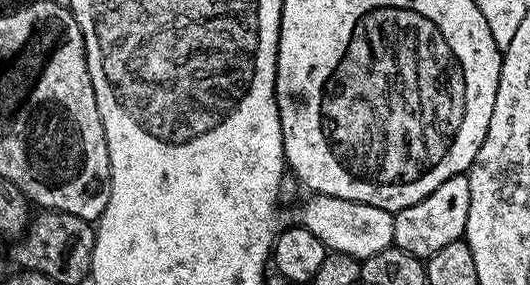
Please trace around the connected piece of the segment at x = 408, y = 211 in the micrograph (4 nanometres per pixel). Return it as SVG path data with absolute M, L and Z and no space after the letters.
M459 175L440 183L432 195L420 199L412 207L404 207L394 214L393 248L403 249L423 259L436 255L440 247L463 240L468 223L468 203L470 202L469 176Z

